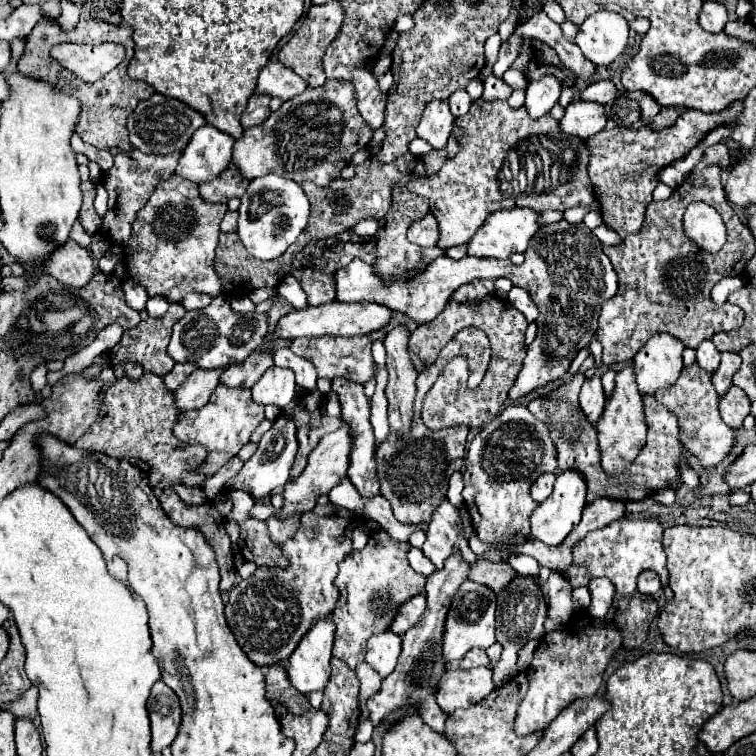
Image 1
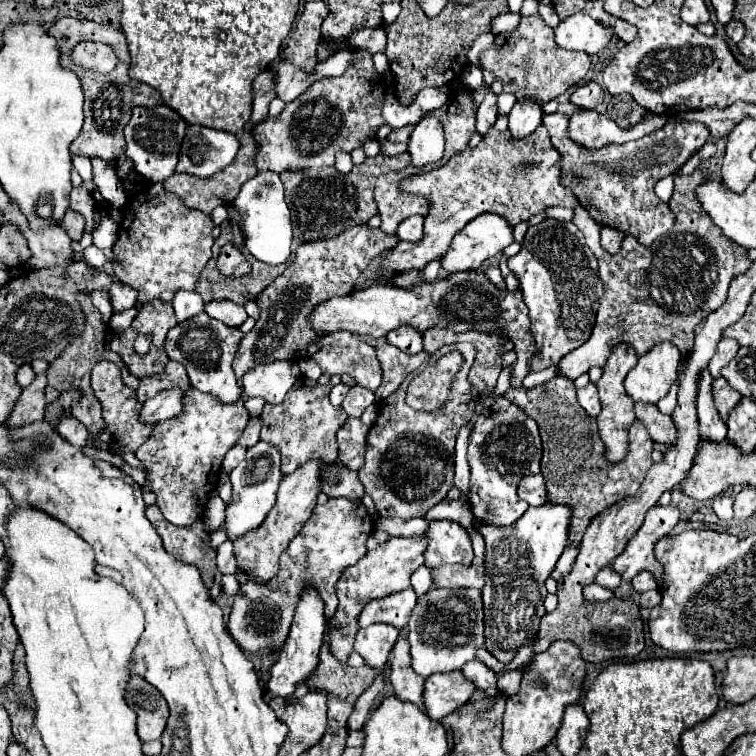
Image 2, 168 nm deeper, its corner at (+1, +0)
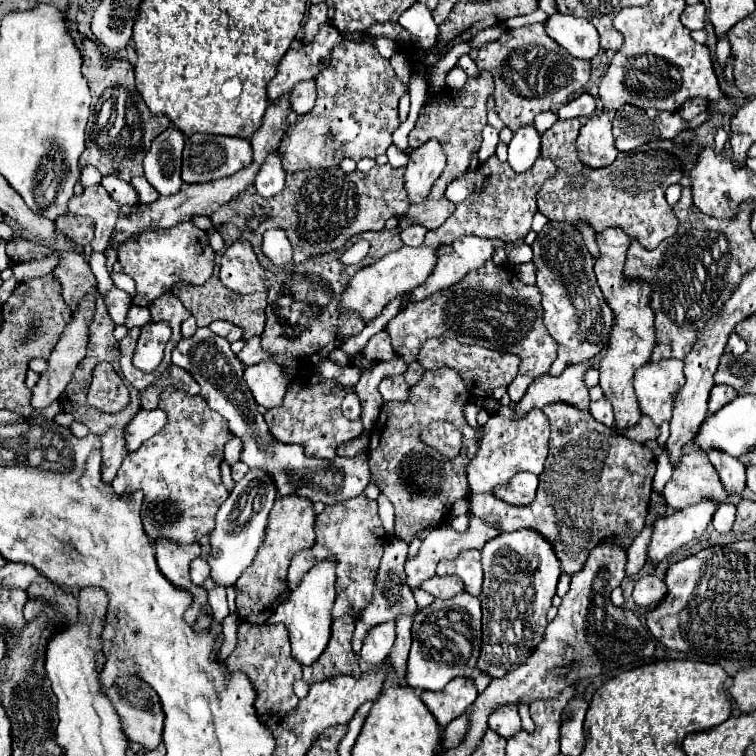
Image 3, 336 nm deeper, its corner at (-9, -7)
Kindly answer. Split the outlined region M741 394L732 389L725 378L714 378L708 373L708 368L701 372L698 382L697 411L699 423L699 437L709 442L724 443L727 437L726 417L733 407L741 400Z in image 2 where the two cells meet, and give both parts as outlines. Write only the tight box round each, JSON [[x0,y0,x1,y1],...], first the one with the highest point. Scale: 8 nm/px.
[[696,368,727,444],[711,378,742,420]]

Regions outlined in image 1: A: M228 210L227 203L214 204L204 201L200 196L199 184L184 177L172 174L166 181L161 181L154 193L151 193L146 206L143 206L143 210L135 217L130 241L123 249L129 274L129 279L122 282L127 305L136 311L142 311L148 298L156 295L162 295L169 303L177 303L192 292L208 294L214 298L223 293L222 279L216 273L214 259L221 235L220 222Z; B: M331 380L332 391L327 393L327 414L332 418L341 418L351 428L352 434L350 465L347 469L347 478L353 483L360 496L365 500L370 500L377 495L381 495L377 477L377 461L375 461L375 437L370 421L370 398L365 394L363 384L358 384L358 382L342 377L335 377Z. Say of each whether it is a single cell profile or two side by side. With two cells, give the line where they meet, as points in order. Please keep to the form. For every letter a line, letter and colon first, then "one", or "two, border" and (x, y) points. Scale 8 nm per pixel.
A: two, border (129, 278), (138, 282), (149, 296)
B: two, border (333, 390), (339, 402), (341, 417)

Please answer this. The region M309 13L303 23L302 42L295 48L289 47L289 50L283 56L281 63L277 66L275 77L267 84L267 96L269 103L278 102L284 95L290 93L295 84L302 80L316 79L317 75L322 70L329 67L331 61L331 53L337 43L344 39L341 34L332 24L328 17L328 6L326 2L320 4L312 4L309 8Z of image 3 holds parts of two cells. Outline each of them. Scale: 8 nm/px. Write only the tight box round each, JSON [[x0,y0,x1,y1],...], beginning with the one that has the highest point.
[[303,2,329,44],[267,19,344,103]]

